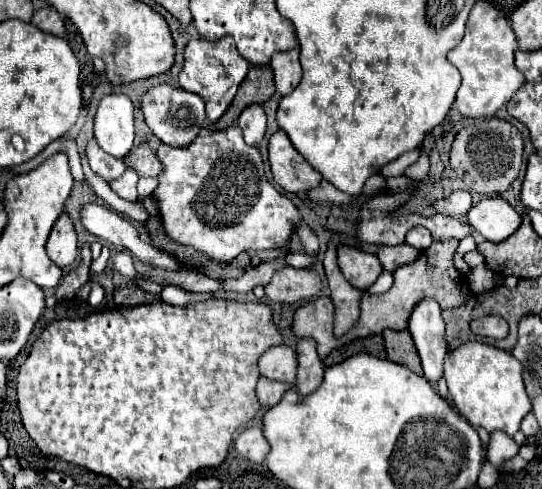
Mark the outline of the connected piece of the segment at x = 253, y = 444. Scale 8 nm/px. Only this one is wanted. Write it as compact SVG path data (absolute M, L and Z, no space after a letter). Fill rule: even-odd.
M245 428L237 438L235 438L235 450L255 462L255 464L261 464L269 452L269 446L267 446L267 440L263 438L263 432L259 428Z

